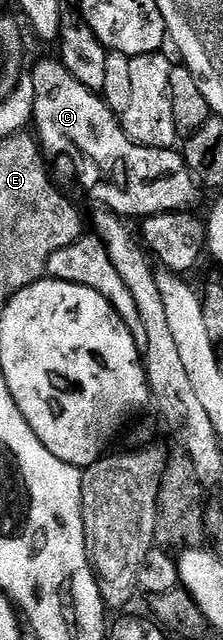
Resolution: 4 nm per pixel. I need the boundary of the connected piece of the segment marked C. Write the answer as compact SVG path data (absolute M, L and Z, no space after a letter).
M59 59L42 60L30 71L34 85L32 122L39 147L50 158L68 156L73 162L75 181L99 207L123 218L147 218L162 213L190 212L196 208L200 186L188 170L185 157L177 149L144 147L128 138L117 113L97 93L76 82Z

